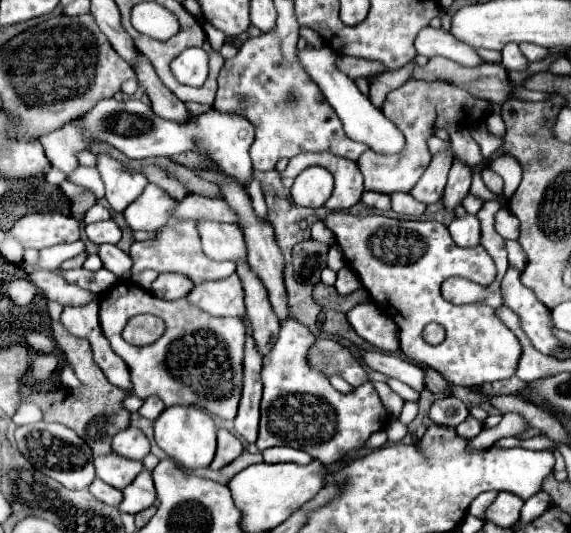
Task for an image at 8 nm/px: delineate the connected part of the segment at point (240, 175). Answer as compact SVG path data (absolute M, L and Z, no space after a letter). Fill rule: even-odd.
M105 98L99 100L83 118L73 120L71 124L67 122L63 128L53 130L51 134L41 138L41 144L45 148L47 160L53 168L69 174L79 166L77 154L83 150L91 148L93 140L105 142L119 152L123 152L127 158L141 160L149 156L171 156L179 152L191 152L191 150L205 150L211 154L211 160L221 166L225 174L231 174L235 180L239 180L243 186L249 186L253 180L253 168L251 168L251 158L249 158L249 148L253 144L255 128L251 122L237 114L221 114L217 110L209 110L205 114L195 116L195 120L187 124L177 124L171 120L157 118L151 110L149 104L129 98L129 100L115 100L115 98Z

